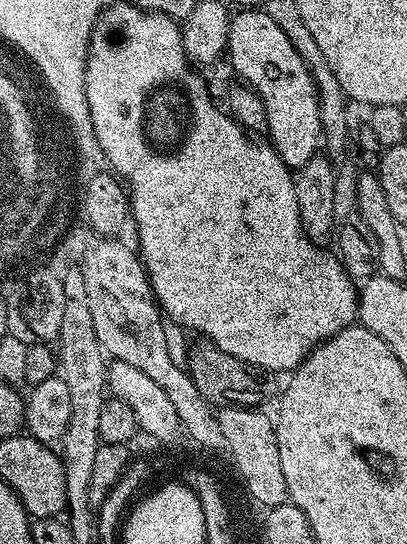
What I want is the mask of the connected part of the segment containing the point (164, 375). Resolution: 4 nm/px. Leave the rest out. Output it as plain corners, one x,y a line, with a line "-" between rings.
92,238
93,241
82,250
79,262
84,279
85,292
89,309
93,318
93,329
103,351
116,361
127,363
147,373
152,381
165,391
171,400
177,415
181,421
182,428
187,437
191,437
199,446
209,451
228,452
229,444
227,437
223,434
218,423
217,413
209,401
203,399
199,389
189,377
188,372
180,365
177,365
168,354
167,339
164,338
163,327
165,319
156,302
153,288
150,287
149,277
146,275
145,267
141,262
136,250
128,249
120,238

